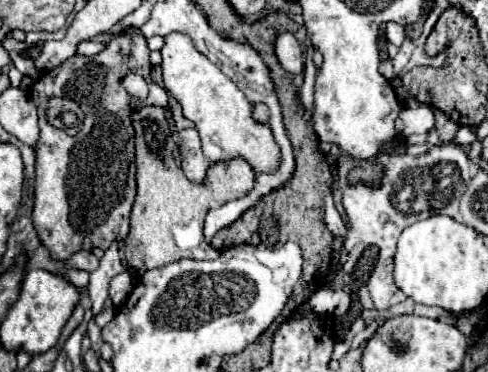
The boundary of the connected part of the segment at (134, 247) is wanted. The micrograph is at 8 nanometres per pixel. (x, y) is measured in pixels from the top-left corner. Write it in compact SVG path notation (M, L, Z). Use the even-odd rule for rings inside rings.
M145 106L133 114L135 128L135 166L137 166L137 198L131 212L131 230L125 238L125 260L135 270L147 272L181 258L215 260L219 252L205 244L203 218L209 208L243 196L251 190L255 174L243 158L231 162L215 162L207 170L203 184L193 184L181 168L181 152L171 138L165 108Z

